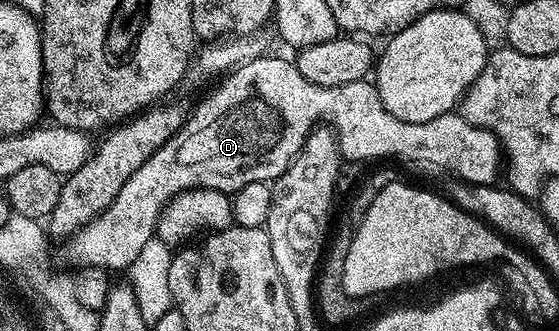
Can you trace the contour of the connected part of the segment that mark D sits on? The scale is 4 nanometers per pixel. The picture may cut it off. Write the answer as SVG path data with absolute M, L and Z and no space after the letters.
M269 58L252 59L228 72L220 80L222 83L193 112L188 112L184 125L152 157L143 161L135 173L131 173L127 185L119 189L119 197L111 201L109 208L87 226L77 230L76 235L68 240L69 259L73 265L104 267L110 273L124 272L135 261L135 257L139 257L143 245L155 238L161 214L176 195L195 191L198 187L236 193L252 183L269 183L278 179L299 153L310 131L320 123L332 127L346 160L406 159L409 163L426 163L429 167L450 171L455 175L453 177L466 183L493 185L498 182L497 170L503 167L501 144L490 131L471 125L459 113L448 121L444 115L435 117L435 121L422 123L399 121L399 117L391 117L391 113L387 113L372 82L360 79L351 85L338 87L315 85L299 73L296 62Z

